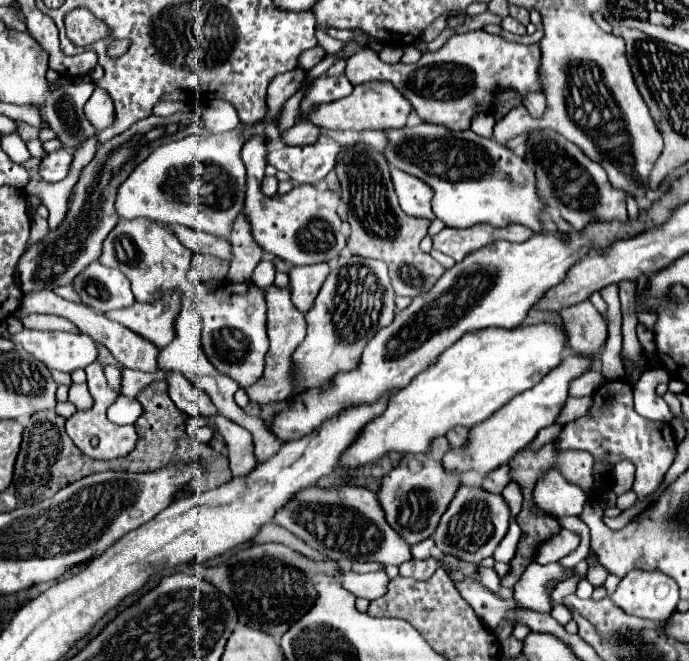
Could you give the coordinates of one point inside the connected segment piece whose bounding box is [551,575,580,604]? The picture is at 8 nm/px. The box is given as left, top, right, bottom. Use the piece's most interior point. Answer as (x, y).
(569, 586)

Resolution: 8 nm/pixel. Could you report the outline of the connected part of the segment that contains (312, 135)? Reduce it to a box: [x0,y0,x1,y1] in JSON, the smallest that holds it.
[282,122,322,144]

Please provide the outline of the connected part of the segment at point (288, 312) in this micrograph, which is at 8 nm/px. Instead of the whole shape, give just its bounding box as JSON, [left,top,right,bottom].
[244,286,306,404]

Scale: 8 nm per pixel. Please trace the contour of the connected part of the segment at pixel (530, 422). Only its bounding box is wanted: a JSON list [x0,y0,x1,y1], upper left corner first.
[442,356,594,476]

